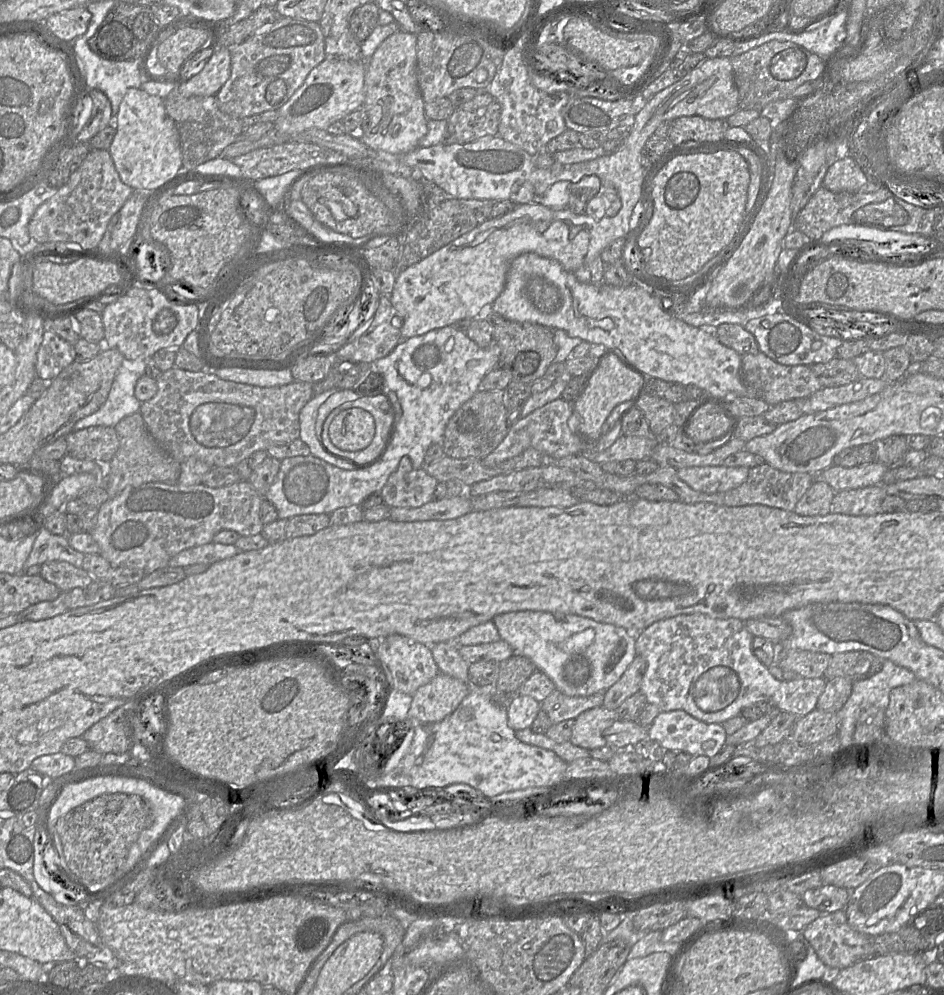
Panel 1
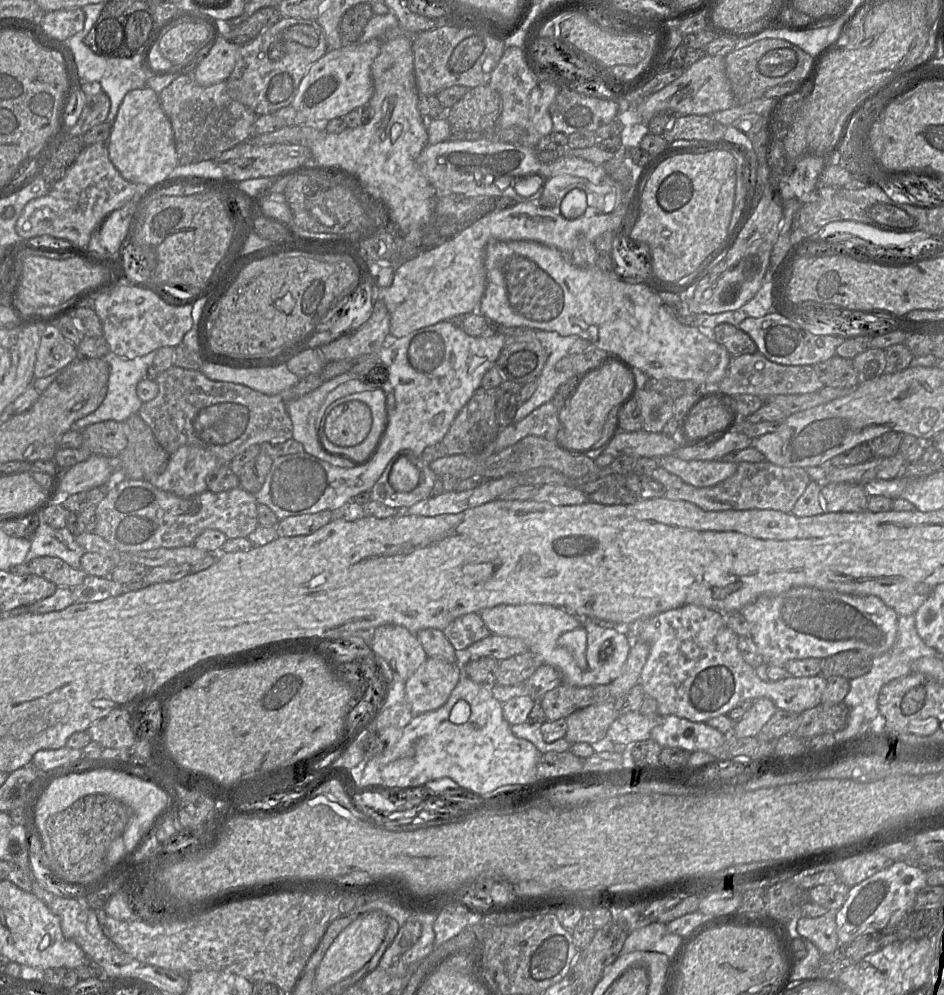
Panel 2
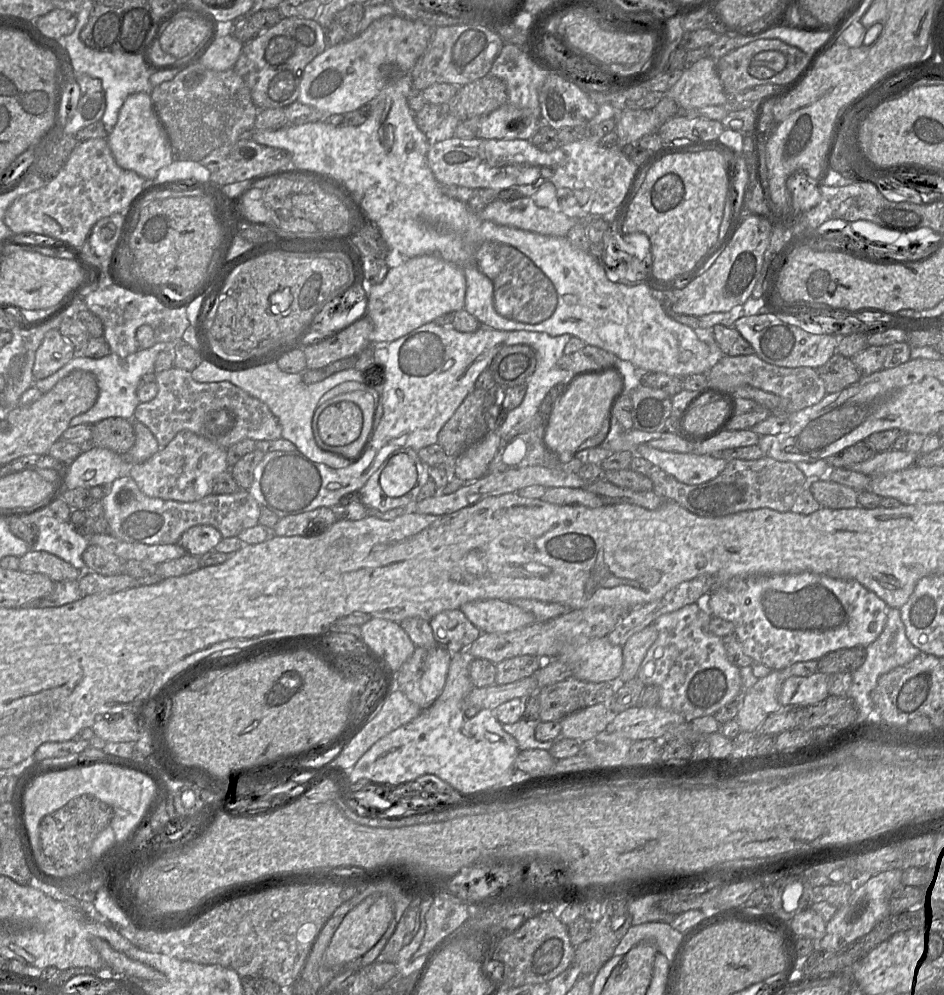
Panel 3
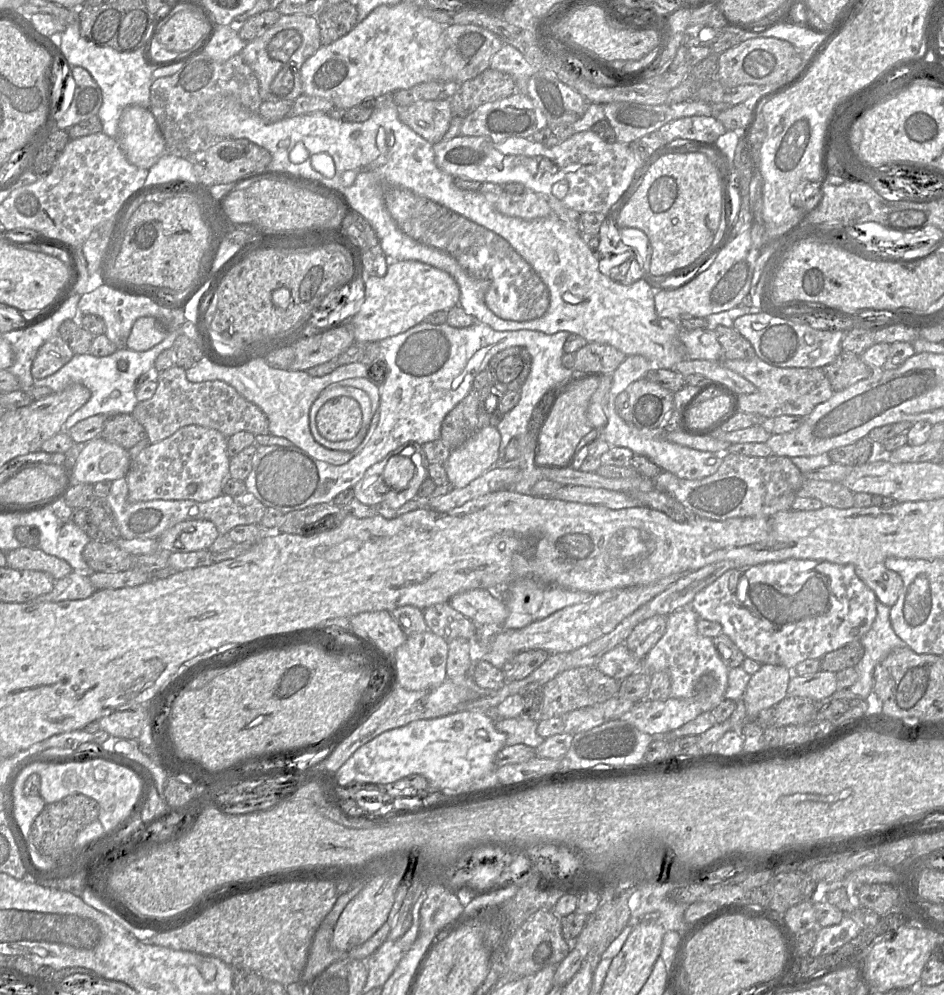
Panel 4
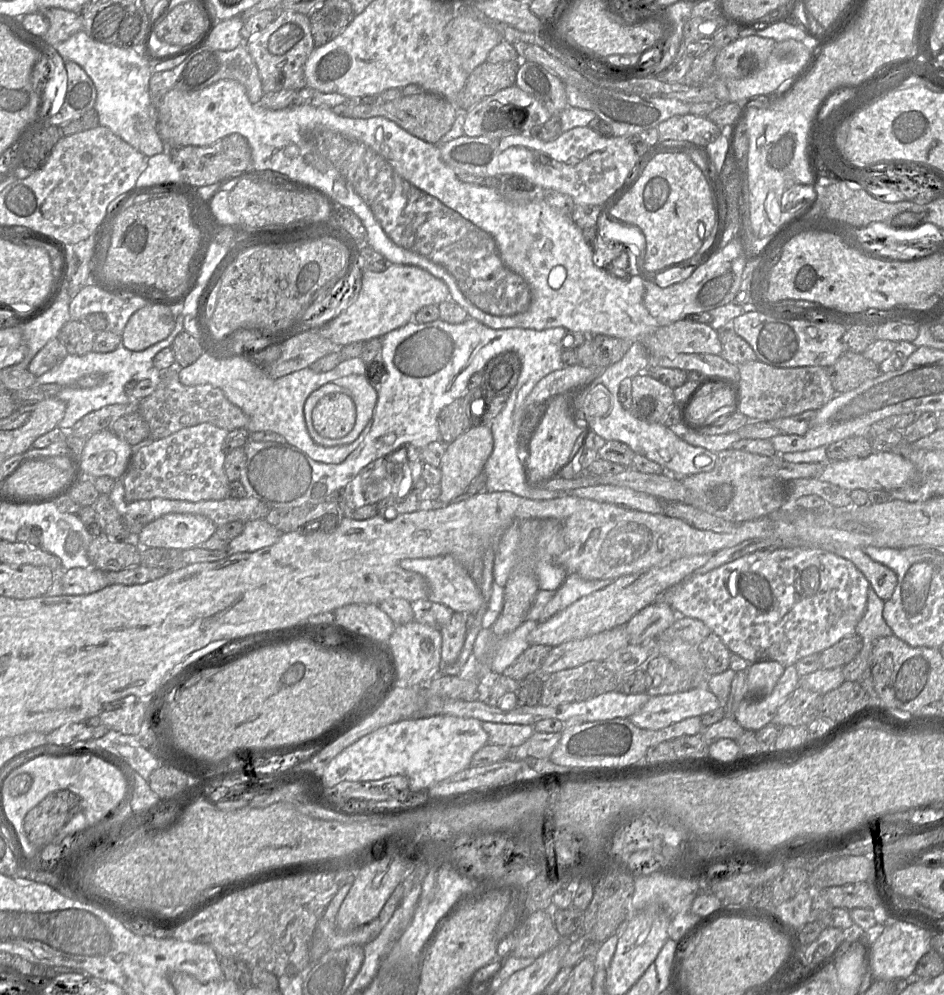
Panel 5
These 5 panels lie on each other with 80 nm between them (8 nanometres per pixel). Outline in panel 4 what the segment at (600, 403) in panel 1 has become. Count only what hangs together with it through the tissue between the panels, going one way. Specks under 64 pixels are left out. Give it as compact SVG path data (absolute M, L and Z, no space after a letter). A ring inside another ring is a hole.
M576 375L559 393L538 436L537 464L542 467L562 466L574 454L580 440L593 429L589 423L587 412L591 397L600 385L601 377L604 376Z

